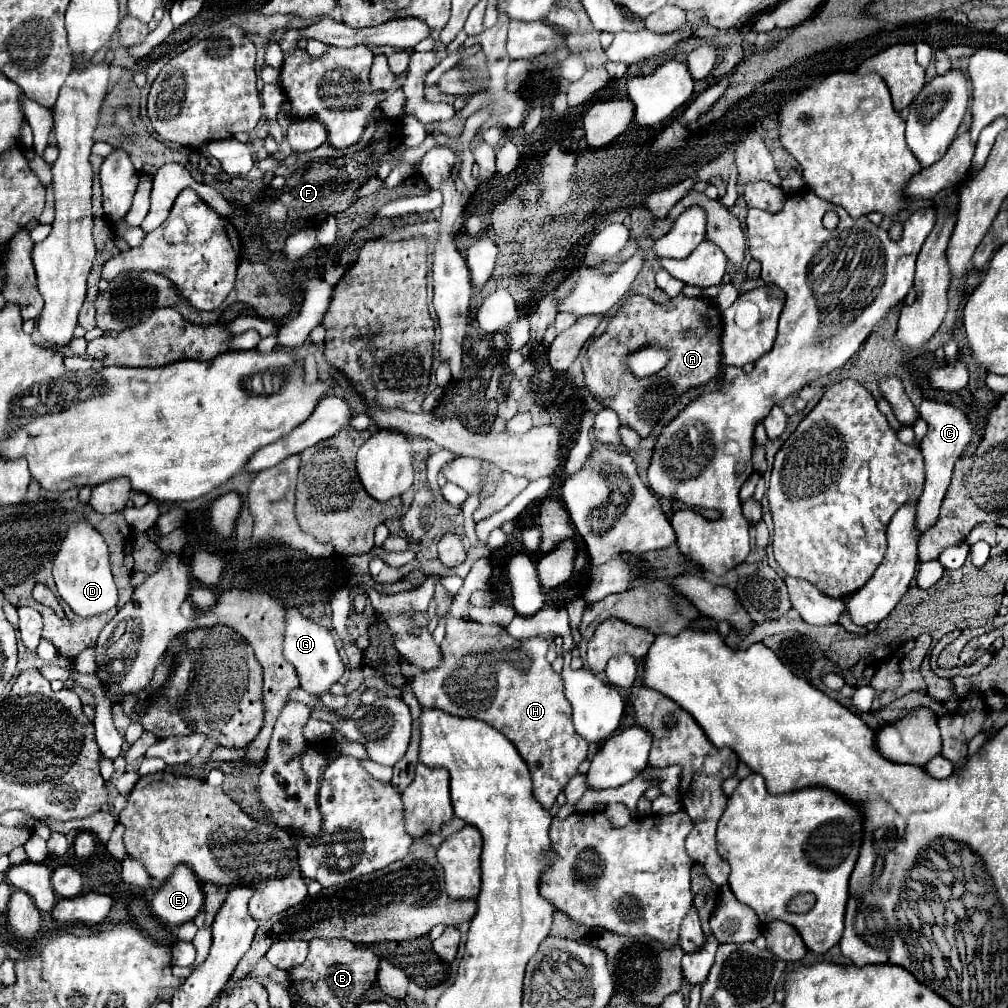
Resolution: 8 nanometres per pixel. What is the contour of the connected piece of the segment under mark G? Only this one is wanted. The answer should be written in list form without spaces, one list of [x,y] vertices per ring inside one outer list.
[[[286,607],[286,625],[284,625],[284,659],[294,665],[298,677],[300,677],[300,687],[304,687],[308,693],[322,695],[330,691],[332,683],[336,683],[342,673],[344,673],[344,663],[338,655],[338,649],[334,645],[334,637],[326,627],[320,627],[306,619],[298,607]]]

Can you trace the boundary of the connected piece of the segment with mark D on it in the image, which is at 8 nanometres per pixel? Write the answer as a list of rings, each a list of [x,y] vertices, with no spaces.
[[[86,521],[72,525],[64,537],[64,543],[54,559],[54,581],[60,597],[72,607],[72,611],[80,617],[94,617],[98,613],[110,611],[116,607],[118,591],[112,581],[106,543],[100,533],[96,533]]]

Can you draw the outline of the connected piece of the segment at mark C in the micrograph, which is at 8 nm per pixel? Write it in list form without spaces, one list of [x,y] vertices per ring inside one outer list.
[[[924,399],[918,411],[920,411],[920,417],[928,421],[928,433],[920,443],[920,451],[924,455],[924,465],[926,465],[926,483],[924,483],[924,491],[920,495],[918,515],[916,515],[916,527],[922,533],[928,527],[932,527],[936,523],[936,519],[938,519],[938,511],[940,511],[944,493],[946,493],[946,489],[950,485],[954,461],[970,445],[972,435],[974,435],[974,425],[972,425],[972,421],[968,419],[968,415],[964,411],[960,411],[958,407],[954,407],[950,403],[938,403],[938,401]]]

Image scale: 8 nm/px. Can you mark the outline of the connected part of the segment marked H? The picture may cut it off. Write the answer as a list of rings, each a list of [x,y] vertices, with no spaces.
[[[446,615],[444,621],[446,635],[440,647],[440,665],[434,671],[422,671],[412,681],[420,707],[482,719],[504,733],[528,763],[534,797],[550,809],[558,793],[578,773],[588,743],[574,731],[564,681],[546,661],[548,639],[514,639],[502,625],[482,625],[452,615]]]

